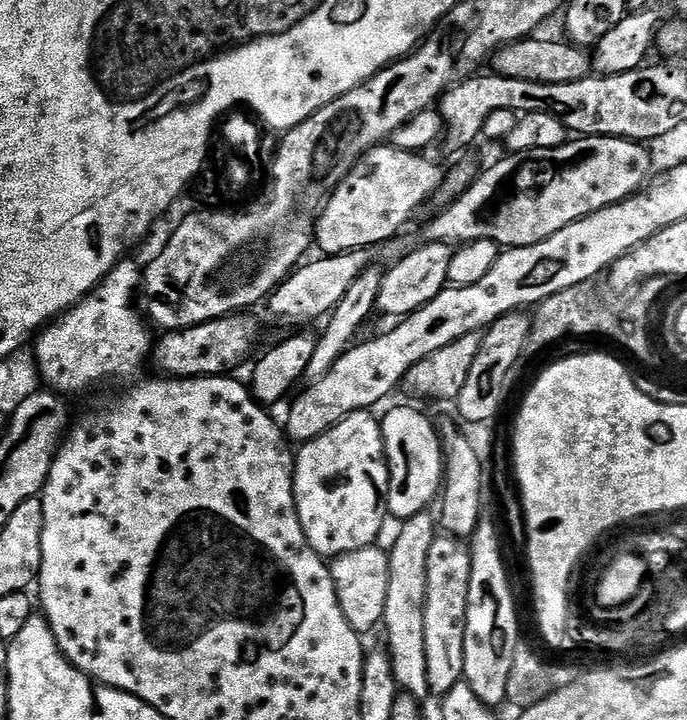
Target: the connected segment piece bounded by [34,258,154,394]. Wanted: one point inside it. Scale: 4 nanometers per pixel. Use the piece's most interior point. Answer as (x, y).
(101, 337)

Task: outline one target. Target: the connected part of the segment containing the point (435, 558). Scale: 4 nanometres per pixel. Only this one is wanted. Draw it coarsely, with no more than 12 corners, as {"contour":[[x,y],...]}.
{"contour":[[439,534],[422,552],[418,623],[427,683],[453,683],[468,557]]}

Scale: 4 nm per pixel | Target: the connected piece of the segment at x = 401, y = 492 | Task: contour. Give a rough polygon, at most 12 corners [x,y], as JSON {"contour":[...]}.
{"contour":[[416,408],[379,417],[388,485],[382,504],[407,521],[442,483],[436,432]]}

